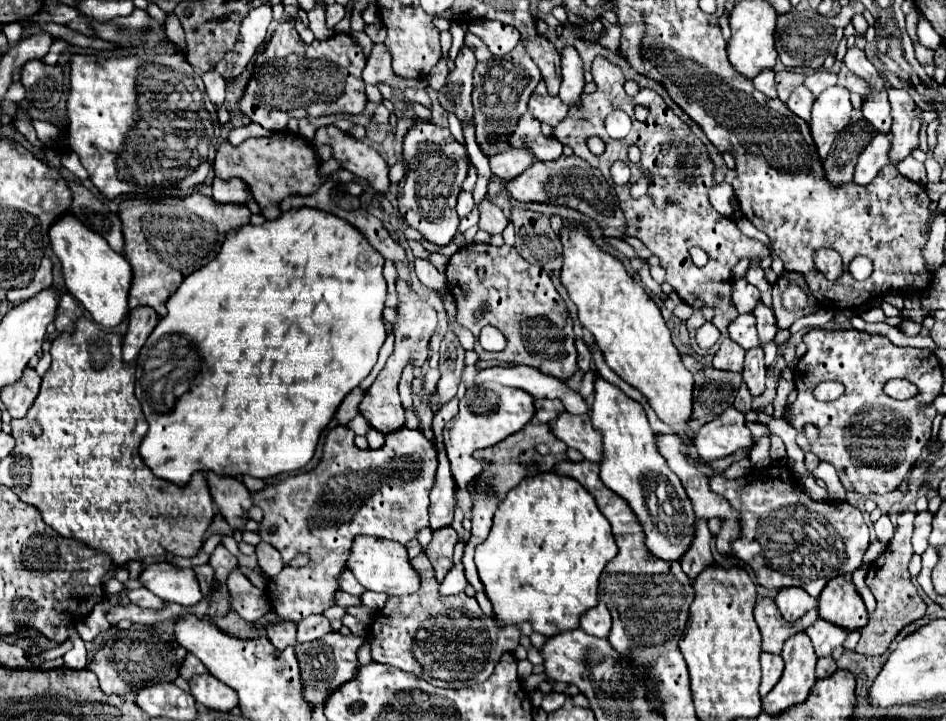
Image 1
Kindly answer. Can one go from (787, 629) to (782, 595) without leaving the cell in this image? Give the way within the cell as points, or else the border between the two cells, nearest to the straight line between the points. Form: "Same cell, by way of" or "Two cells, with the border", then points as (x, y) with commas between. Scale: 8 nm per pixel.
Two cells, with the border (774, 599), (781, 615), (790, 622), (796, 622), (817, 606)

